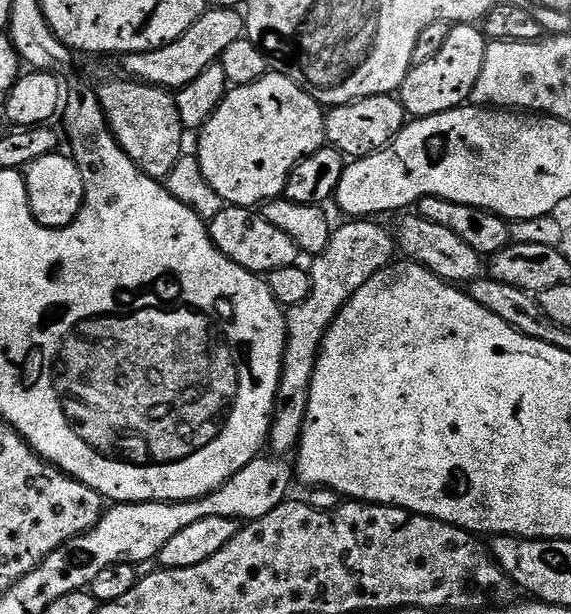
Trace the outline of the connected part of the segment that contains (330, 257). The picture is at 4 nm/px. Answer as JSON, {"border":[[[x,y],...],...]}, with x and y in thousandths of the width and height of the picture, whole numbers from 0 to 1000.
{"border":[[[608,358],[601,370],[588,373],[580,383],[569,410],[550,415],[546,433],[541,433],[545,448],[545,474],[541,482],[527,495],[508,500],[501,507],[503,515],[503,559],[496,575],[492,593],[492,612],[485,625],[485,645],[482,674],[475,679],[475,702],[468,705],[468,726],[473,738],[482,743],[503,743],[524,725],[524,712],[531,702],[531,679],[538,669],[538,634],[545,630],[545,604],[552,601],[552,585],[559,581],[559,565],[566,560],[566,550],[573,546],[573,536],[583,528],[583,521],[604,502],[604,495],[622,477],[650,454],[662,440],[673,440],[687,432],[695,414],[695,394],[671,368],[662,368],[657,358]]]}

